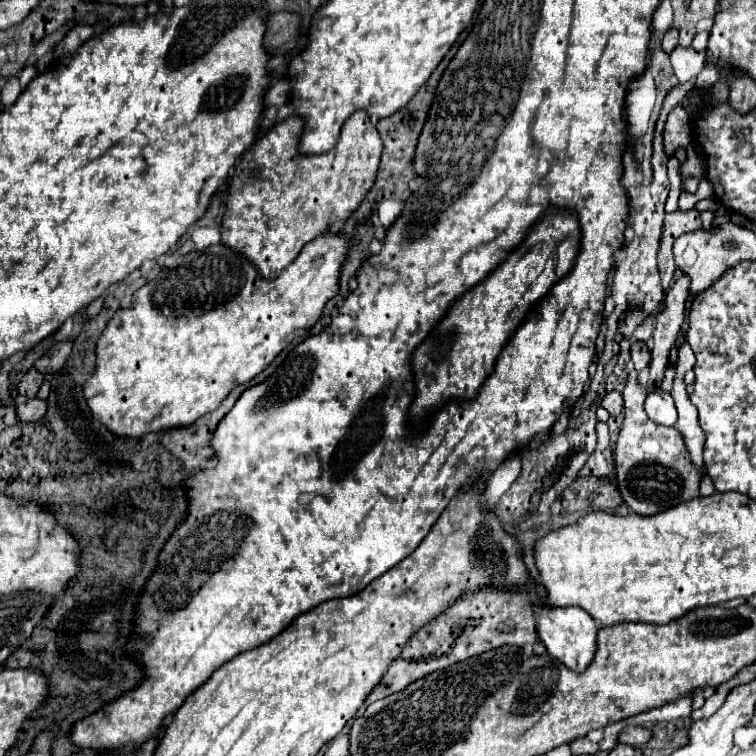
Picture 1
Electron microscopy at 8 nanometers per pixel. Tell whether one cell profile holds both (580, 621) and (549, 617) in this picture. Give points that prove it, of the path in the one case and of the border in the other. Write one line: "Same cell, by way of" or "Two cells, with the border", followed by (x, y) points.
Same cell, by way of (564, 619)

